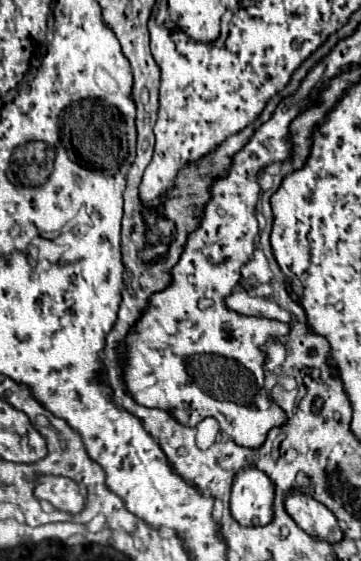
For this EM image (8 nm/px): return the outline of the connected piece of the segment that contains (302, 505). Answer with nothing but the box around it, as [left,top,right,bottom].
[284,489,342,543]

